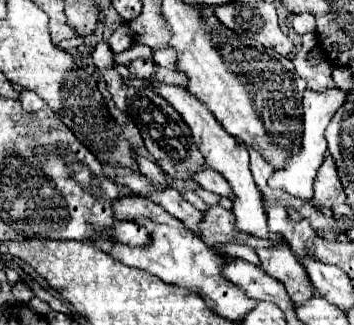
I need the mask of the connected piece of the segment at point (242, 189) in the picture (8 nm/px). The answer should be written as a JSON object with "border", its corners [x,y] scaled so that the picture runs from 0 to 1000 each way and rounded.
{"border":[[[387,185],[387,191],[370,191],[364,197],[364,222],[387,240],[398,240],[404,252],[427,258],[432,277],[460,295],[511,357],[517,369],[528,375],[528,388],[540,394],[545,406],[545,431],[562,455],[562,468],[579,480],[579,498],[590,517],[613,523],[619,535],[636,542],[636,554],[647,560],[647,572],[658,578],[664,591],[664,615],[658,615],[658,658],[669,671],[669,702],[686,708],[686,714],[703,714],[709,726],[720,732],[743,732],[743,738],[771,738],[782,745],[788,726],[766,720],[760,702],[754,702],[754,665],[749,665],[749,646],[743,646],[743,615],[737,615],[737,591],[726,585],[720,560],[715,560],[715,542],[709,542],[709,523],[703,523],[703,474],[692,468],[692,455],[681,455],[675,431],[647,418],[624,382],[607,369],[607,357],[579,332],[579,320],[568,320],[545,289],[534,289],[534,277],[511,271],[511,265],[477,265],[477,258],[455,258],[444,252],[432,234],[438,234],[438,191],[432,185]]]}

